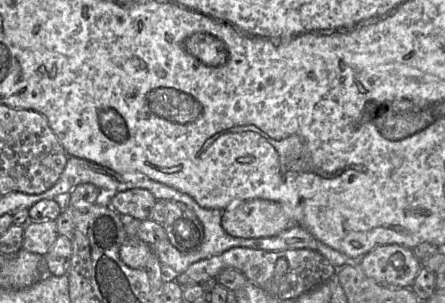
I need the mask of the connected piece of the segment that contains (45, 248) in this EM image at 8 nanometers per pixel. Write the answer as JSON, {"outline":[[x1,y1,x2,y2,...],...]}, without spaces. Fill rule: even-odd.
{"outline":[[33,220,24,226,22,248,28,252,46,255,58,237,56,220]]}

